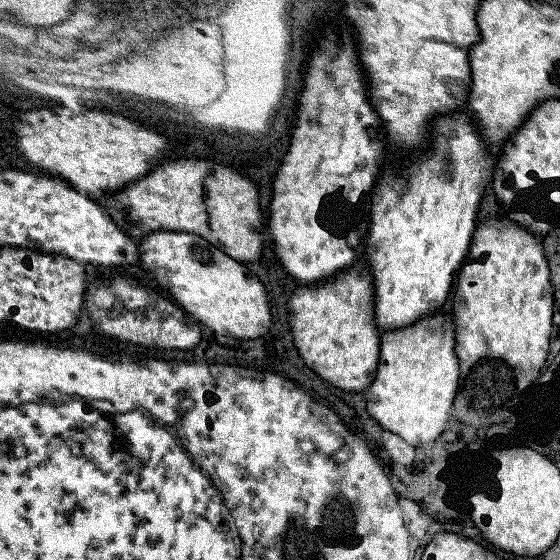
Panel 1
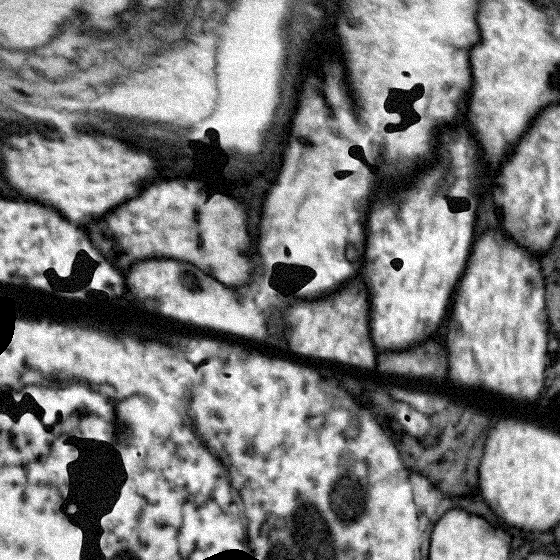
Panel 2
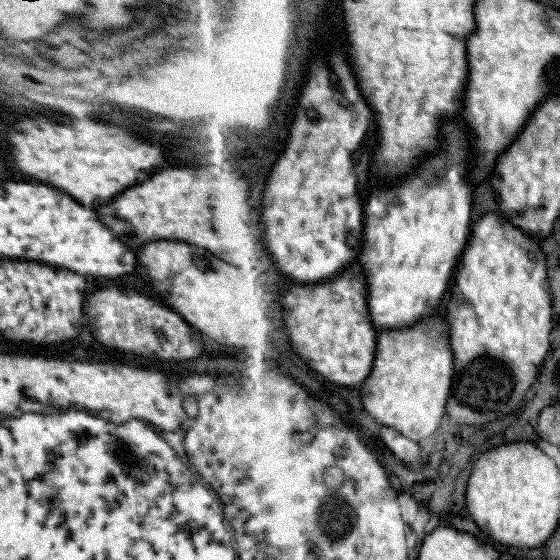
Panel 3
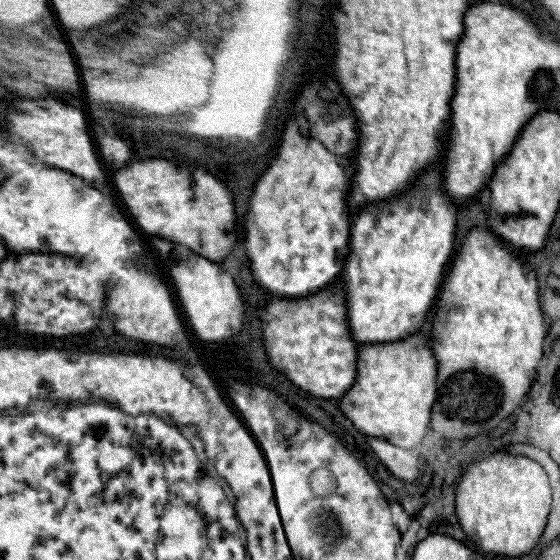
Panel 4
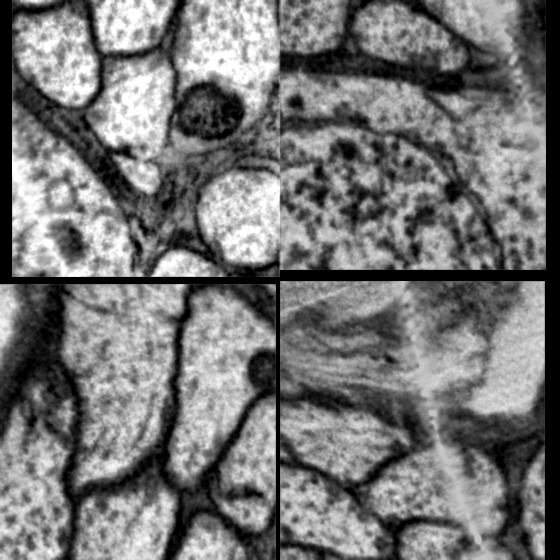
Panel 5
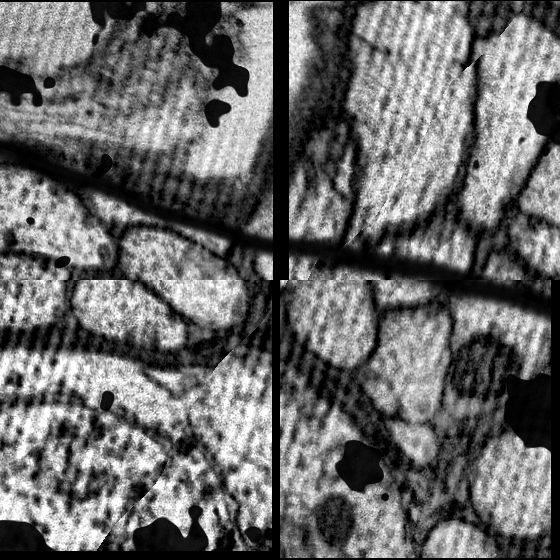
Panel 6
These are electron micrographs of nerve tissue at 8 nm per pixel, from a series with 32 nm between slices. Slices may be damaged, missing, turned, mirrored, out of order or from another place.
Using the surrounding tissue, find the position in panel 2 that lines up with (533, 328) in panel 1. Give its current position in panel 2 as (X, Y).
(527, 357)

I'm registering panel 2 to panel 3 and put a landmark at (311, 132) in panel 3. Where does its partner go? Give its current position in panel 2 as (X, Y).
(305, 160)

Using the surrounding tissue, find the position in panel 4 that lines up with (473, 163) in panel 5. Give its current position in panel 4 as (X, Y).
(224, 445)

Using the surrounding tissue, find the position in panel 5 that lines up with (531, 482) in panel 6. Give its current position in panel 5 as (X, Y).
(258, 215)

